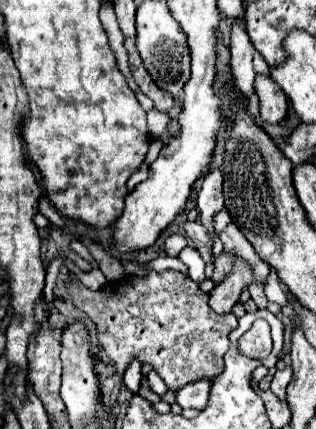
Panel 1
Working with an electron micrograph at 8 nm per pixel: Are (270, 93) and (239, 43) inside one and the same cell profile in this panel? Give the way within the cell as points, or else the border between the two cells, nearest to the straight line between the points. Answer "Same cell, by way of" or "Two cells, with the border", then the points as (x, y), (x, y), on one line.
Two cells, with the border (259, 104), (258, 95), (255, 91), (255, 77), (259, 75), (270, 75)

